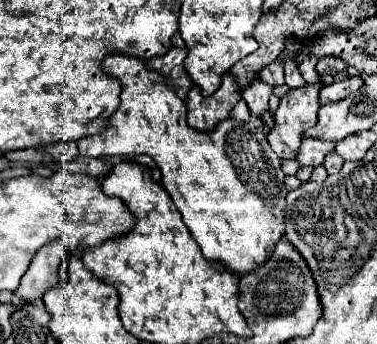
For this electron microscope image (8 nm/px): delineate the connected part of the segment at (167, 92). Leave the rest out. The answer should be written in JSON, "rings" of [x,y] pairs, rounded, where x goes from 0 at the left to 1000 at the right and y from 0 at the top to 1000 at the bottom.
{"rings":[[[289,157],[268,186],[279,215],[300,215],[326,244],[321,302],[289,343],[284,366],[252,390],[204,407],[210,448],[231,459],[263,453],[305,453],[305,448],[395,448],[416,483],[427,488],[427,535],[454,564],[459,593],[485,628],[491,657],[507,686],[528,709],[538,744],[549,756],[586,756],[613,791],[645,802],[682,773],[692,773],[719,738],[735,698],[756,674],[756,564],[761,547],[751,535],[751,500],[740,483],[735,448],[714,430],[708,384],[692,355],[666,343],[660,355],[639,355],[623,343],[586,349],[560,384],[523,384],[501,372],[491,355],[491,297],[464,273],[459,244],[438,233],[406,198],[390,198],[369,169],[347,169],[332,157]]]}

